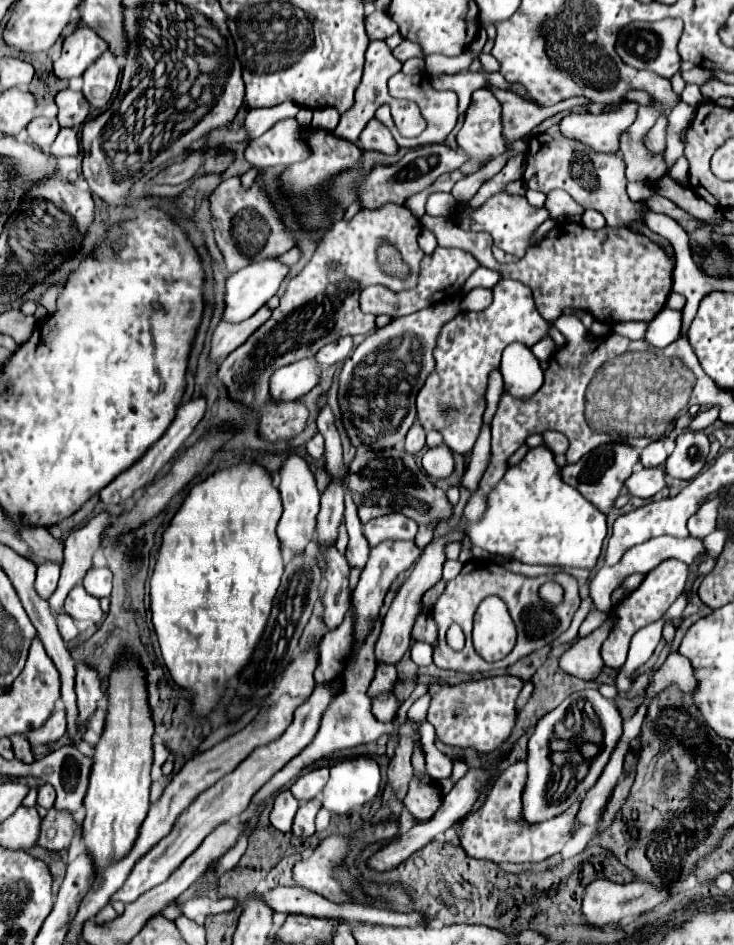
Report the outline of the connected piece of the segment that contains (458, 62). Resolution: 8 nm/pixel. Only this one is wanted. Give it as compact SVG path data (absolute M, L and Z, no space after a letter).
M469 50L461 56L455 56L455 58L449 58L449 56L441 56L441 54L433 54L433 56L425 56L425 62L427 62L427 72L433 76L433 74L457 74L461 70L465 70L471 62L471 54Z

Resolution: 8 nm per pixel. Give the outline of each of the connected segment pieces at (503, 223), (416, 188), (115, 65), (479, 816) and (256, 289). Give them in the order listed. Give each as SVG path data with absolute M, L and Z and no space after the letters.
M501 192L491 196L485 204L481 204L477 210L467 212L467 214L457 214L453 212L453 222L463 228L463 230L477 230L477 232L489 232L495 240L495 246L505 250L507 254L513 254L517 258L523 258L527 248L529 248L529 236L549 218L549 212L545 208L535 208L527 202L525 196Z
M427 144L413 148L403 156L403 160L395 164L375 164L373 170L357 184L357 200L361 202L361 208L367 210L377 210L389 202L403 206L407 198L429 188L441 174L459 170L467 160L469 156L463 150L455 150L445 144Z
M105 50L83 74L83 94L93 108L103 108L114 97L121 66L111 50Z
M519 760L507 766L503 774L497 778L497 782L493 784L491 792L487 794L483 806L461 822L457 834L461 840L461 848L465 850L469 858L489 860L495 864L501 864L501 862L525 864L525 862L541 862L547 858L547 852L549 856L557 852L555 848L559 846L555 846L555 834L553 834L553 828L547 830L547 822L529 824L525 818L511 820L503 816L503 806L509 806L509 798L521 798L525 782L527 782L527 762L525 760Z
M277 256L273 258L265 258L261 262L255 262L255 264L249 264L245 268L241 268L239 272L231 274L227 278L227 296L225 296L225 314L223 314L223 320L229 320L229 322L241 322L243 318L249 318L253 316L261 306L267 304L267 300L271 296L277 294L281 282L287 278L289 274L289 266L281 264L277 260Z

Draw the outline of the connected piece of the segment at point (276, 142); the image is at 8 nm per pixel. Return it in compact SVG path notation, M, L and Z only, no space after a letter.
M295 118L279 120L269 132L249 142L245 158L257 168L289 166L301 162L311 154L309 146L301 138L301 126Z

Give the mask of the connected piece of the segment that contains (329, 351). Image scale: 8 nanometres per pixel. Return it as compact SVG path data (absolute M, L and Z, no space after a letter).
M339 338L337 342L331 342L327 346L323 346L317 354L315 360L319 366L331 366L331 364L341 364L347 354L353 348L353 340L351 338Z

